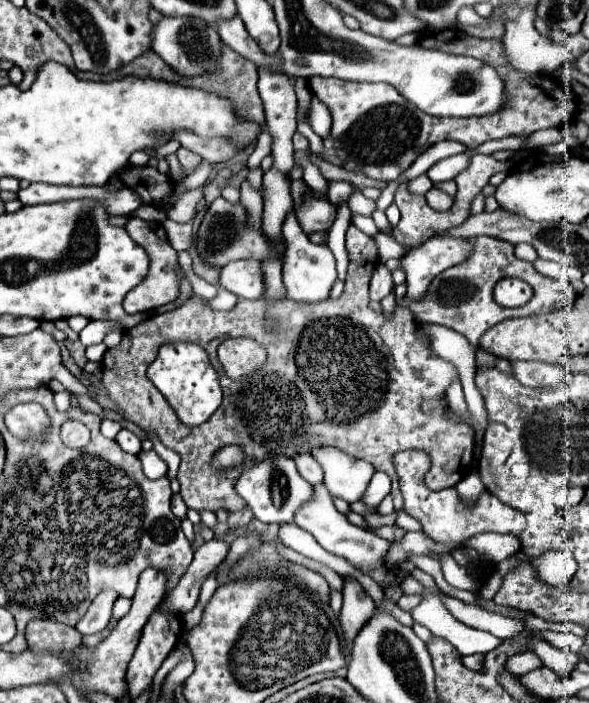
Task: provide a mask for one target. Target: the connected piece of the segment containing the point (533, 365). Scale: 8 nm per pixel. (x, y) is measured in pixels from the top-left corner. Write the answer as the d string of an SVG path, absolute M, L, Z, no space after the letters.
M510 360L510 364L516 380L520 380L524 386L552 386L564 378L564 370L558 366L522 360Z

